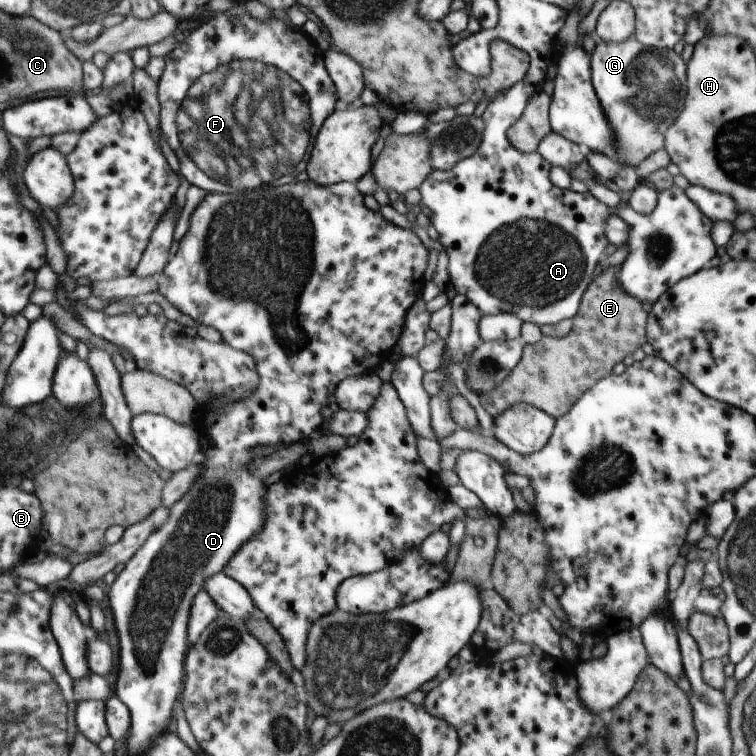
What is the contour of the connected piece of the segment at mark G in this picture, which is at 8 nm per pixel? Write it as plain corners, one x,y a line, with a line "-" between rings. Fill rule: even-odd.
595,33
592,38
595,46
590,54
591,81
614,134
614,147
606,155
619,163
637,166
651,152
664,148
667,127
683,110
686,64
673,49
650,49
633,36
621,43
605,42

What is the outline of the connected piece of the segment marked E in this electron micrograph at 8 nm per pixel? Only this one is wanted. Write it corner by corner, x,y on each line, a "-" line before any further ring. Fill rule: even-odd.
618,266
607,268
595,278
583,294
578,314
572,319
567,336
542,335
532,344
524,344
522,356
509,374
495,388
477,394
483,410
492,418
515,403
542,409
557,421
594,382
611,372
611,368
645,344
645,318
641,303
618,285

